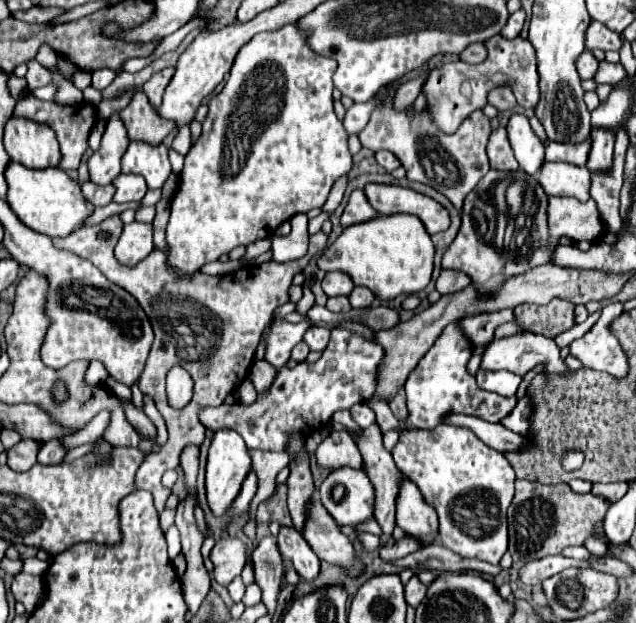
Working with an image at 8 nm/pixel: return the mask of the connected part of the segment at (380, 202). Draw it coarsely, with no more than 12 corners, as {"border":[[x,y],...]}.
{"border":[[367,183],[379,215],[409,213],[427,233],[449,227],[447,209],[399,185]]}

